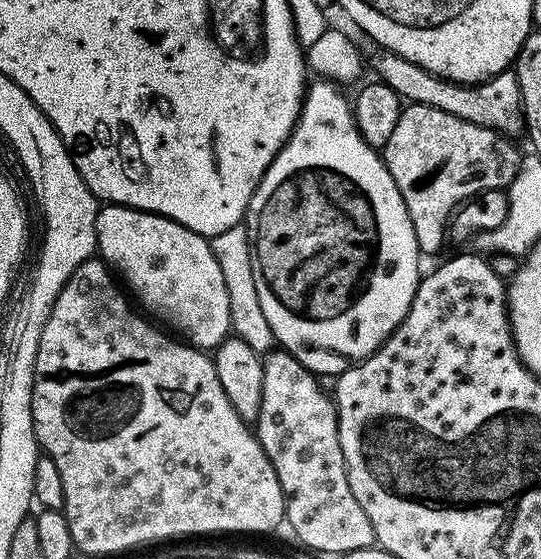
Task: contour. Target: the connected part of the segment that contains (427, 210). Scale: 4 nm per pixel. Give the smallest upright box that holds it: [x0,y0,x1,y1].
[381,104,521,255]

